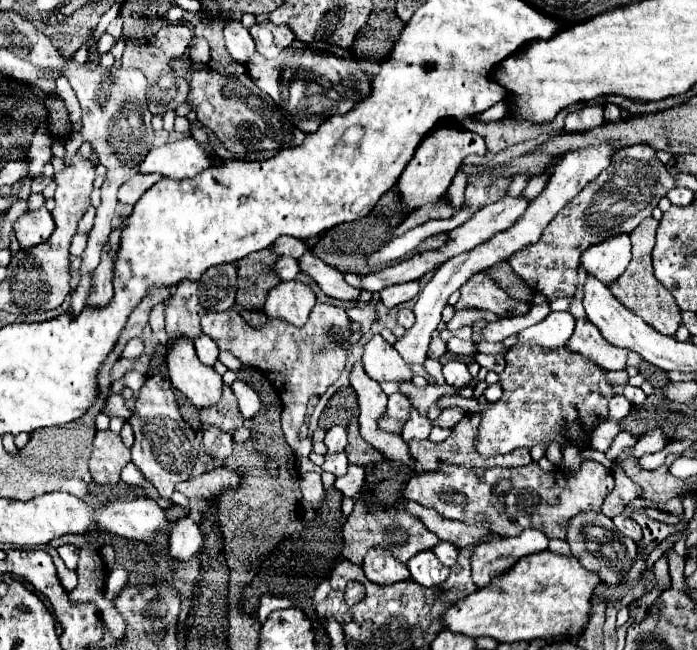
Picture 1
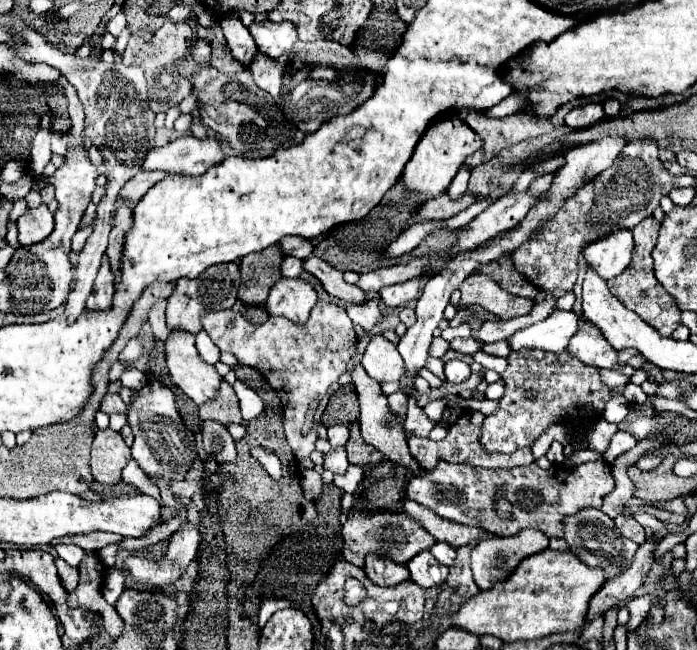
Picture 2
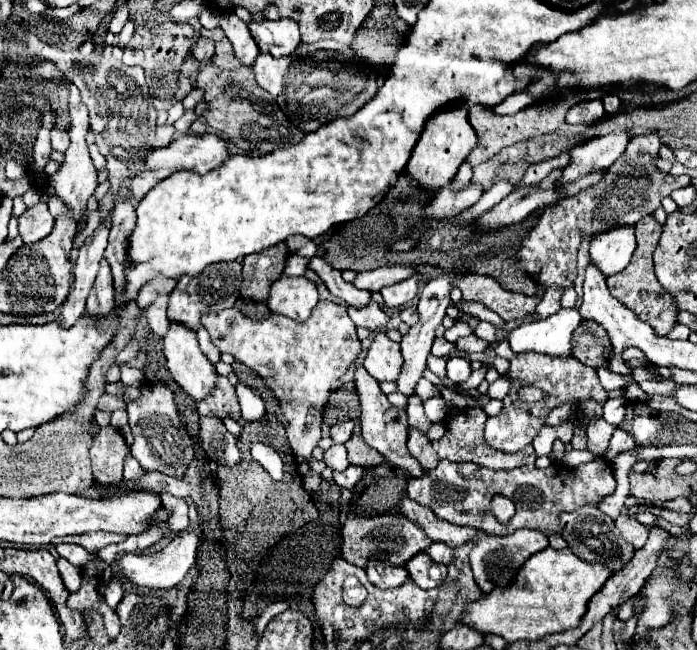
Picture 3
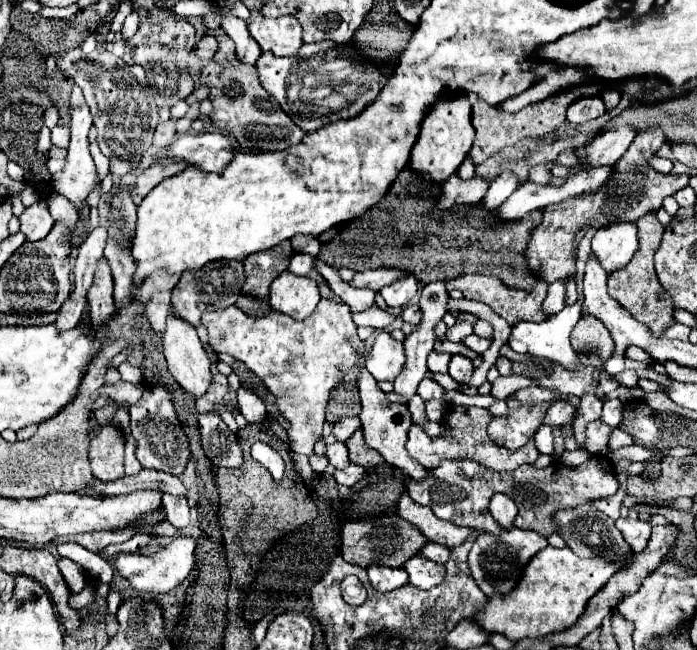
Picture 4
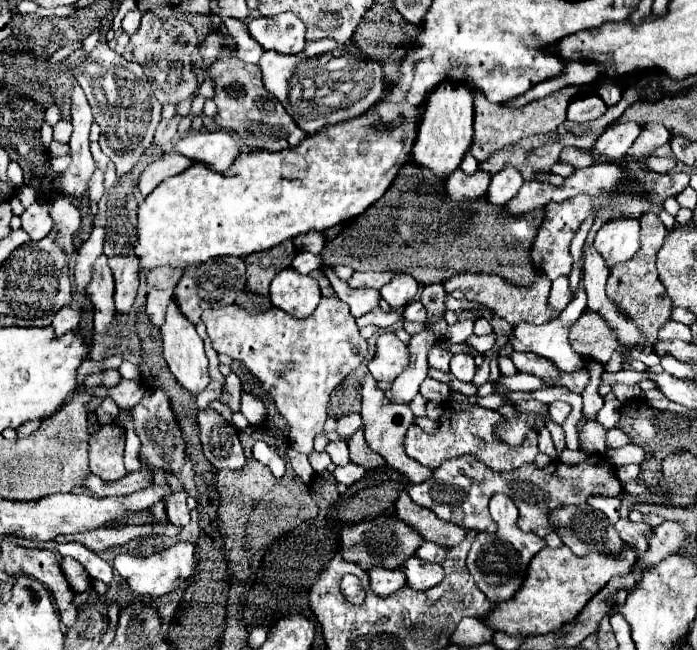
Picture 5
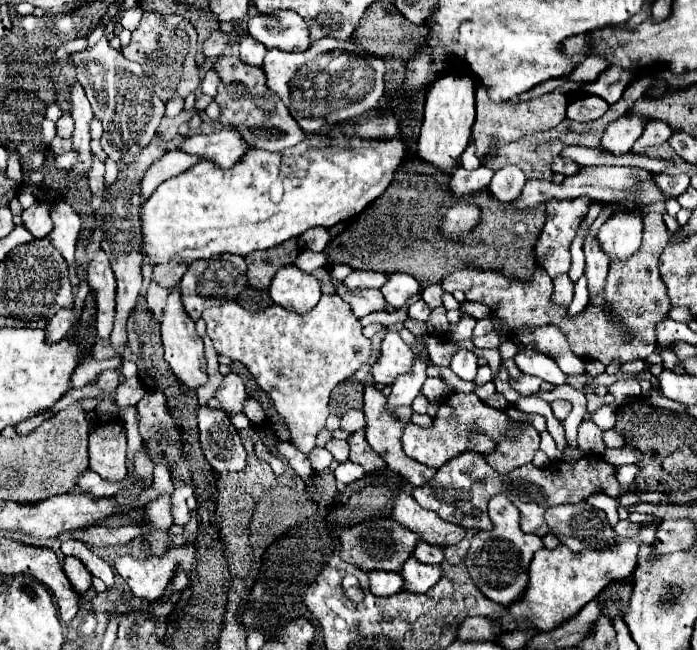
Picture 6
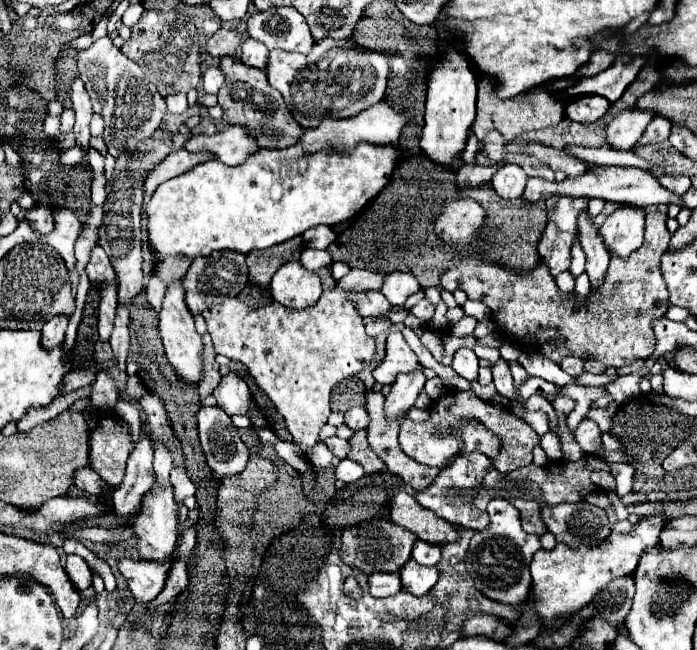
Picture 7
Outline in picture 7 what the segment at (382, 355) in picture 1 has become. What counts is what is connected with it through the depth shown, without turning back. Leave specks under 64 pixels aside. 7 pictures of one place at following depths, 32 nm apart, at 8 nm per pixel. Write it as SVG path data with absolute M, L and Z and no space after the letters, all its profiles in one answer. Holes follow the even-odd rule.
M390 332L386 340L386 358L380 366L374 370L376 382L382 386L388 386L394 382L394 378L402 372L414 372L420 366L418 356L408 346L404 336L400 332Z

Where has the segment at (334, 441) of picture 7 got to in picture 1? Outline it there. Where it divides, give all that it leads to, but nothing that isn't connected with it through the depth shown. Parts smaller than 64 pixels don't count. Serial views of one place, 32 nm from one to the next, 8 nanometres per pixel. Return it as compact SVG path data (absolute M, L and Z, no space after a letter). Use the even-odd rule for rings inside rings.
M336 452L336 454L326 454L326 460L322 464L322 470L326 472L332 472L334 476L342 476L348 468L348 458L346 458L346 452Z

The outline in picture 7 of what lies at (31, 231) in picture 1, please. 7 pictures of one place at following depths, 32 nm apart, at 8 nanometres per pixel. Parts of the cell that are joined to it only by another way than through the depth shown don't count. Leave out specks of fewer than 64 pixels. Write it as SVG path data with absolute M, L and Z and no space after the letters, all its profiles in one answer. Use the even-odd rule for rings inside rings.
M36 206L34 210L30 210L26 214L26 218L30 220L32 228L38 230L40 234L50 234L56 228L54 218L52 218L52 212L48 208L44 208L44 206Z

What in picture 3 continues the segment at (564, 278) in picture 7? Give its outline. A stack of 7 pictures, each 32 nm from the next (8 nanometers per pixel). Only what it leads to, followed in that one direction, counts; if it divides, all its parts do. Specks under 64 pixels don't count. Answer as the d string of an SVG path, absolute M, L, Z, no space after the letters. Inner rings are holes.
M552 286L552 288L546 290L546 296L542 298L542 302L536 308L536 312L538 312L540 318L548 318L550 314L554 314L556 310L562 308L560 306L560 300L562 300L562 292L560 290L562 288L558 288L558 286Z

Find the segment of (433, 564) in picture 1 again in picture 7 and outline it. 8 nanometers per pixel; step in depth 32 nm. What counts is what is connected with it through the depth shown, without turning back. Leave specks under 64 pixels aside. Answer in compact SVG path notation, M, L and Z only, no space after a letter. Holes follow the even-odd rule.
M408 560L404 568L400 570L400 580L406 592L414 596L424 596L432 590L432 586L438 580L438 568L436 566L420 566L414 560Z

